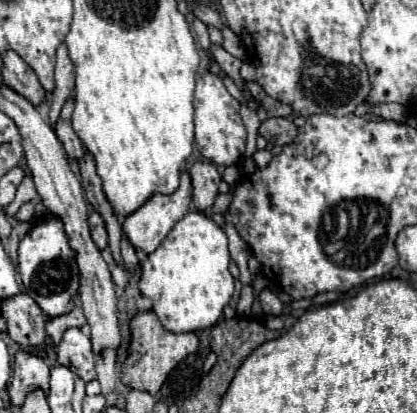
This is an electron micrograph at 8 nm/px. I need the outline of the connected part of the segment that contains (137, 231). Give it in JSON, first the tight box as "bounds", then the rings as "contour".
{"bounds":[123,172,191,254],"contour":[[[183,172],[181,174],[181,186],[175,190],[175,194],[171,194],[171,196],[157,194],[155,198],[149,198],[135,214],[125,218],[123,234],[127,236],[127,240],[131,242],[131,246],[135,250],[143,250],[145,254],[151,254],[159,248],[159,244],[165,240],[167,232],[175,226],[175,222],[179,222],[185,216],[189,206],[191,206],[191,178],[187,172]]]}

